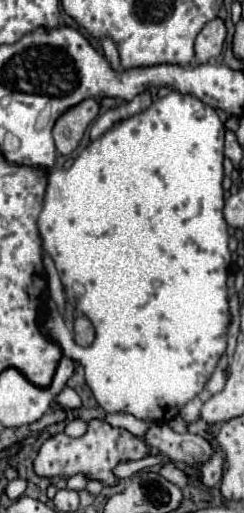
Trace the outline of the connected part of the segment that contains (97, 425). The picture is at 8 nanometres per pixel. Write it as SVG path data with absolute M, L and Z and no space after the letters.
M93 419L89 421L89 429L83 437L73 439L65 433L53 435L49 437L43 445L41 451L35 459L35 471L41 477L71 477L75 473L85 473L89 479L99 479L103 481L103 485L115 485L117 479L113 477L113 467L121 461L129 461L129 459L141 459L145 455L149 455L151 449L147 447L147 443L143 439L133 437L129 431L125 429L117 429L111 427L109 423L101 421L101 419Z

